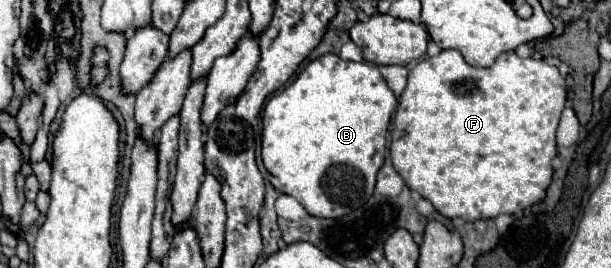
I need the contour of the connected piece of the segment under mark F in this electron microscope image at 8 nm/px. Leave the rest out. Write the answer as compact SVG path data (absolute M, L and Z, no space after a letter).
M441 51L435 57L419 61L409 71L407 87L399 97L394 114L391 133L393 167L397 167L397 173L405 179L409 189L429 199L433 207L449 219L461 217L465 221L477 221L493 219L503 213L517 213L545 199L552 181L550 156L553 159L557 153L556 131L565 97L565 79L557 67L547 65L544 59L521 59L509 51L501 53L493 67L481 69L465 63L459 51Z

